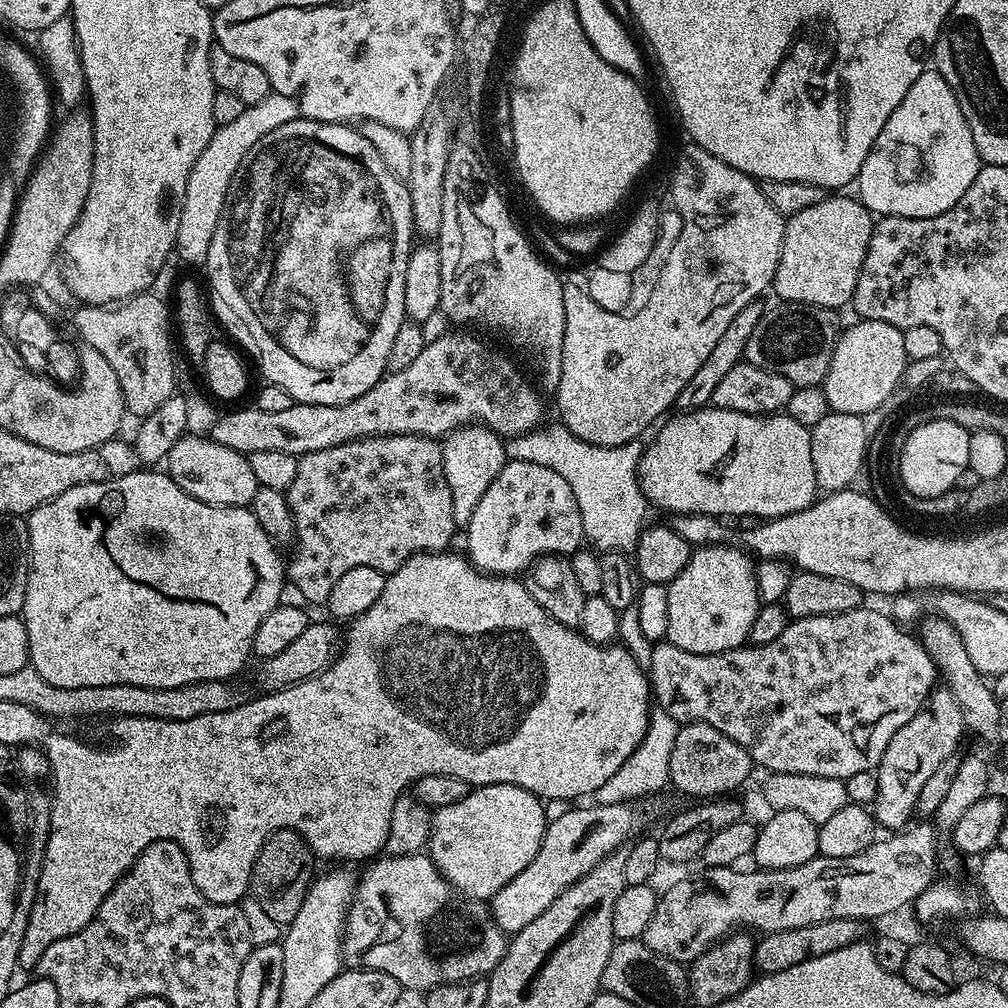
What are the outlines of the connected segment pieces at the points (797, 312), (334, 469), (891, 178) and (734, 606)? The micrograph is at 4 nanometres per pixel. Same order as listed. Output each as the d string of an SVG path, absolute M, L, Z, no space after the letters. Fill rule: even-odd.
M780 302L762 314L744 347L744 360L762 370L782 374L797 388L823 385L838 335L837 313L830 308Z
M394 434L393 436L367 436L361 440L351 440L338 446L330 446L326 450L314 450L310 454L299 457L298 474L294 474L294 482L290 482L288 491L288 505L290 514L294 518L294 545L296 553L286 564L286 576L291 584L302 590L302 595L307 598L309 605L327 605L330 590L334 590L338 578L346 574L346 570L354 570L354 566L374 566L374 570L391 574L400 569L411 556L420 552L443 553L444 548L452 540L452 535L458 531L454 518L454 502L450 502L450 486L446 486L446 470L442 466L442 444L439 439L431 436L415 436L414 434Z
M925 70L914 78L914 86L906 90L906 98L898 102L894 114L886 118L886 126L882 126L878 142L874 142L866 162L862 162L858 177L858 199L877 217L934 218L950 210L950 206L954 206L958 198L966 194L966 190L970 190L970 182L974 182L981 167L982 161L974 146L974 134L970 134L966 114L962 114L962 106L958 106L958 98L954 98L950 82L946 82L940 72Z
M727 543L697 547L678 574L678 578L674 578L666 586L670 602L667 643L678 646L690 654L718 654L739 648L748 640L750 628L762 605L756 585L754 560L747 551L739 547L728 547Z

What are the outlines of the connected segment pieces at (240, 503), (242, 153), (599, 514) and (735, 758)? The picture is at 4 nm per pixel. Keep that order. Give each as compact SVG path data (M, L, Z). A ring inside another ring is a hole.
M186 434L170 450L166 461L167 475L186 494L207 504L221 504L227 508L243 508L251 505L257 490L254 470L250 470L247 455L222 446L207 435ZM168 467L168 468L167 468Z
M272 92L257 104L245 107L244 113L235 122L219 125L215 134L206 142L206 150L198 154L194 170L190 170L190 182L186 182L186 202L182 202L182 218L178 222L178 238L175 255L181 256L188 264L203 265L210 254L210 242L214 230L228 201L228 191L238 169L243 168L249 152L270 130L278 130L286 122L301 119L300 103L293 96Z
M547 424L521 436L511 437L504 446L505 457L546 466L570 482L570 490L574 490L574 498L578 501L578 514L582 514L584 539L593 549L601 553L635 553L645 523L644 515L650 511L636 473L640 465L641 445L633 442L622 446L594 446L570 434L564 424Z
M686 724L677 730L674 750L670 755L669 778L671 787L692 798L724 798L740 788L754 771L750 754L726 734L709 724Z

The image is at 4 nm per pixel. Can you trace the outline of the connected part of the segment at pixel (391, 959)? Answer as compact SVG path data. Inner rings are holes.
M423 851L410 853L408 856L384 854L379 858L373 859L365 868L368 869L365 870L364 876L362 872L362 877L356 885L356 893L352 896L352 905L349 908L348 917L344 923L344 941L340 947L343 963L349 969L369 968L375 972L390 974L390 978L394 978L400 984L401 989L408 990L408 988L413 988L414 991L420 992L419 994L424 994L427 993L429 988L437 988L450 982L462 982L463 980L487 977L489 973L496 969L498 962L502 962L502 958L508 949L509 937L492 919L489 905L483 900L469 900L459 895L456 889L438 871L436 863L434 863L431 856Z

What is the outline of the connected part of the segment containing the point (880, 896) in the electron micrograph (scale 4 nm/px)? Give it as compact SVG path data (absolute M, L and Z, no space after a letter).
M916 822L911 826L903 829L899 834L888 834L885 840L880 838L873 839L870 846L866 846L858 854L850 854L850 858L830 858L817 854L810 862L802 862L802 866L797 868L769 868L767 870L751 870L752 872L739 872L739 867L730 868L710 868L701 867L701 872L696 872L693 876L684 876L681 880L676 880L669 886L665 892L659 893L656 905L654 906L654 915L650 917L650 923L646 925L643 934L643 941L646 946L650 946L650 950L654 950L654 954L662 954L666 958L676 960L679 964L685 966L691 965L692 961L703 956L705 952L714 944L720 943L721 940L733 935L737 930L752 930L748 928L757 928L757 933L777 932L778 930L794 930L798 926L814 926L814 922L826 922L834 918L854 918L871 922L879 916L888 916L891 912L896 912L899 908L911 905L917 900L923 892L926 891L937 879L936 873L936 835L938 829L932 822Z

